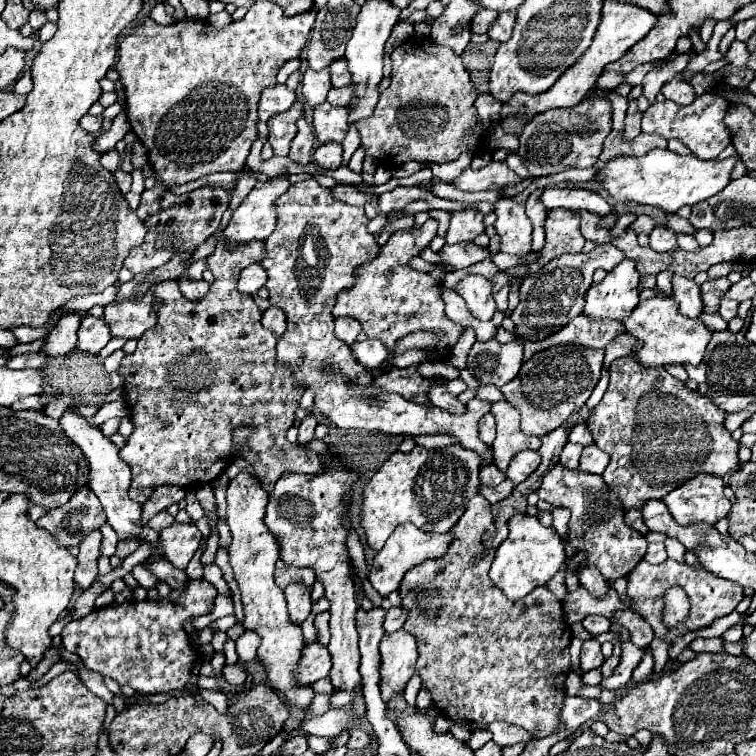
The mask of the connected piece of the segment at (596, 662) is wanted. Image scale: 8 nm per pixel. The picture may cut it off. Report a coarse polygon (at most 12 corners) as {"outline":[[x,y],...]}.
{"outline":[[591,637],[581,647],[581,669],[601,667],[601,643]]}

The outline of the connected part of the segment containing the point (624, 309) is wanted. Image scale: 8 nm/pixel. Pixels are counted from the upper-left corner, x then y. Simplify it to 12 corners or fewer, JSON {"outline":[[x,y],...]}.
{"outline":[[623,259],[585,295],[593,319],[625,319],[639,303],[639,271]]}

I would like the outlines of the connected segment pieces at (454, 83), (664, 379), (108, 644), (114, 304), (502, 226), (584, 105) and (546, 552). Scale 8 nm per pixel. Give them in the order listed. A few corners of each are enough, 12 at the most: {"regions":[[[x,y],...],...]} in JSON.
{"regions":[[[409,39],[355,123],[377,161],[473,155],[487,129],[449,47]],[[633,357],[587,427],[625,509],[735,469],[725,411]],[[205,579],[65,625],[63,647],[139,693],[185,687]],[[155,287],[105,305],[111,333],[139,339],[155,319]],[[513,197],[495,203],[501,251],[531,251],[531,221]],[[609,99],[535,115],[517,155],[531,175],[593,167]],[[513,515],[491,581],[513,601],[545,585],[565,545],[537,517]]]}

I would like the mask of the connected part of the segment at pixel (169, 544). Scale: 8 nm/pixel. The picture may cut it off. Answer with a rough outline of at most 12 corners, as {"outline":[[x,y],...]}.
{"outline":[[173,523],[159,533],[159,551],[185,571],[201,543],[195,525]]}

